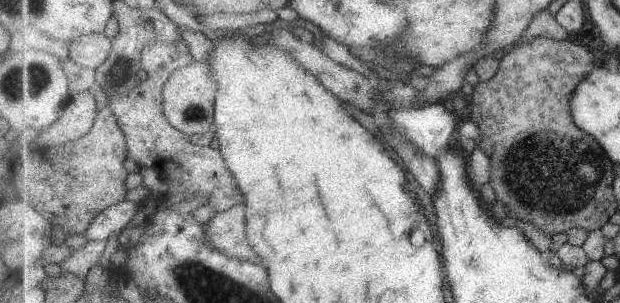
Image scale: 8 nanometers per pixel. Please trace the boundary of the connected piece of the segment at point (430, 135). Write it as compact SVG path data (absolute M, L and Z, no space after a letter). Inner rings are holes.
M442 102L422 107L418 110L394 110L390 113L392 124L398 134L418 146L426 156L440 158L452 145L462 113L448 111Z

